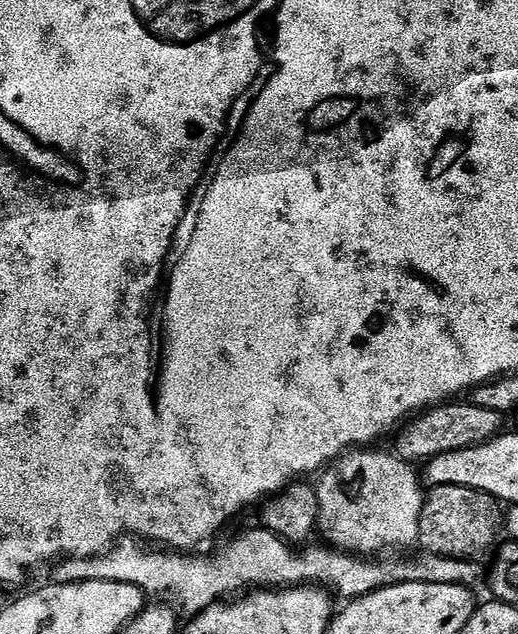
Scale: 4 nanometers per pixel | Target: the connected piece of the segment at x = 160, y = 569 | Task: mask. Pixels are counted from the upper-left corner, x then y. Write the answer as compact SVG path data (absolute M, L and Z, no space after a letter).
M263 529L238 536L213 559L196 559L200 557L192 553L169 553L164 549L152 549L156 551L148 551L143 555L132 543L135 542L121 542L105 555L94 559L69 558L61 562L55 568L55 582L78 583L89 579L126 582L128 585L140 587L145 596L163 597L171 606L178 609L181 616L195 617L207 607L213 607L215 603L227 600L248 588L283 589L319 585L333 596L341 595L341 600L351 601L361 599L379 587L392 587L396 583L433 583L475 588L476 582L480 579L479 562L427 553L417 553L413 559L372 557L367 563L364 560L367 558L338 551L327 545L308 545L303 548L304 555L299 555L296 552L299 550L293 544L285 543L274 532Z

